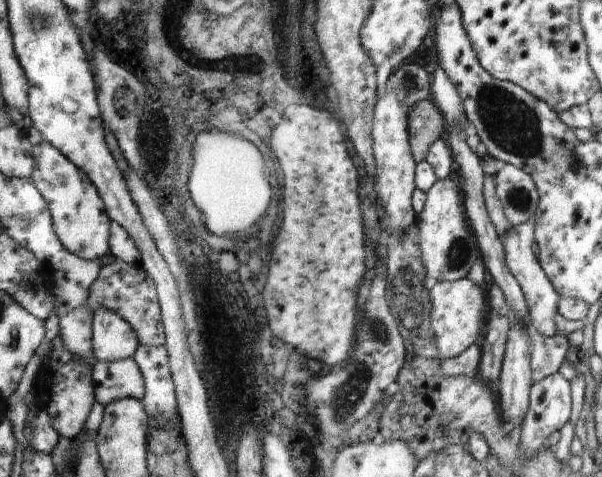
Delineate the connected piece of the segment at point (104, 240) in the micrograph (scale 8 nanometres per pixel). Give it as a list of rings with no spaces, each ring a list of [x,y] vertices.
[[[47,141],[36,146],[35,155],[36,168],[30,180],[37,184],[37,188],[41,188],[41,192],[45,192],[44,199],[53,204],[53,216],[57,216],[57,232],[61,232],[61,240],[65,240],[64,247],[88,261],[109,258],[112,220],[90,176]]]

